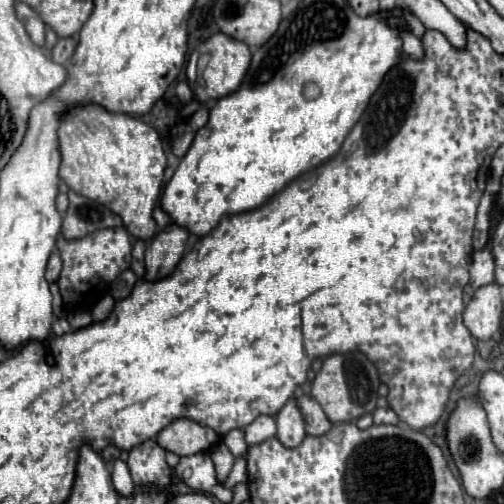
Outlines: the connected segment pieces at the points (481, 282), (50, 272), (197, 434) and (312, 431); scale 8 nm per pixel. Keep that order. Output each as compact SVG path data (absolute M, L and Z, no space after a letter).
M484 248L484 250L478 250L472 254L470 286L476 290L490 282L494 282L494 258L492 258L492 252L488 248Z
M52 252L52 254L50 254L50 260L48 260L48 266L46 266L46 280L48 280L48 282L58 280L60 270L62 270L60 254L58 254L58 252Z
M174 420L158 434L158 444L178 456L208 452L218 440L214 430L200 426L194 420Z
M298 394L296 396L298 408L304 416L304 424L306 424L306 434L310 436L322 436L332 428L332 422L326 418L324 410L318 406L318 402L312 396L306 394Z

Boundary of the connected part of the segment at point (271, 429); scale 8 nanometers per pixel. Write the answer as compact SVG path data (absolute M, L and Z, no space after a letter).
M258 416L252 424L244 428L244 436L248 446L264 442L266 438L276 436L276 420L272 416Z

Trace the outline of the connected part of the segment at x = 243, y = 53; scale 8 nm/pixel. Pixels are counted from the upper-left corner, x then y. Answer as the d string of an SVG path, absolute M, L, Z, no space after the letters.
M222 32L212 34L208 40L204 40L188 58L188 66L186 66L186 74L188 74L188 82L192 92L196 94L196 98L200 102L208 102L208 100L218 100L222 96L232 94L234 90L238 90L248 66L250 66L250 48L244 42L238 42Z

